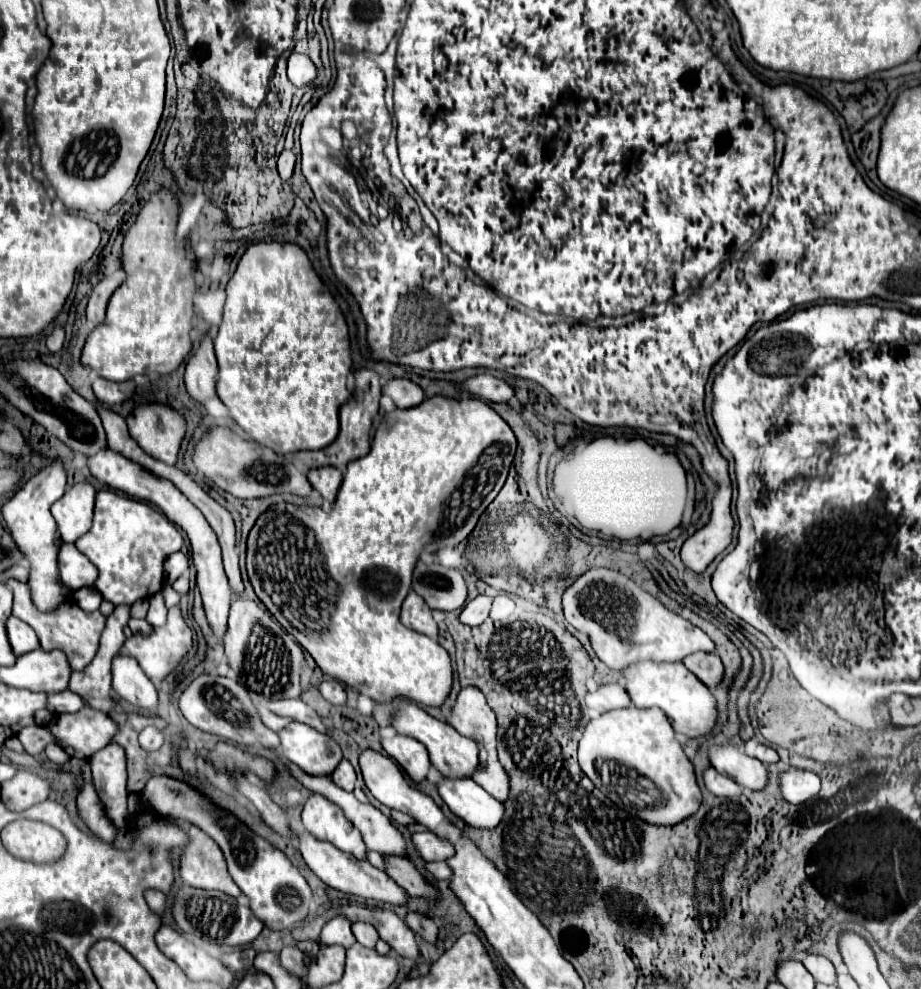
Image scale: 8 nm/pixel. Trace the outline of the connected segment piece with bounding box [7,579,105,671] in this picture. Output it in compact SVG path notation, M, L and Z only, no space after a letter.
M9 579L7 587L13 591L11 615L25 621L37 633L41 647L45 651L53 651L53 649L63 651L67 655L67 661L73 671L85 669L99 649L99 635L105 627L105 617L101 613L85 613L83 609L73 605L73 601L65 601L65 605L61 605L61 609L57 609L57 613L41 613L31 605L27 583L21 583L17 579Z

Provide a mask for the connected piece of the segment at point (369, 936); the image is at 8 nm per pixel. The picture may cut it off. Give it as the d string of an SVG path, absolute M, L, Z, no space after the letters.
M363 921L353 923L353 935L355 935L355 939L357 939L361 945L365 945L365 947L375 947L375 941L379 939L375 927L369 925L369 923L363 923Z

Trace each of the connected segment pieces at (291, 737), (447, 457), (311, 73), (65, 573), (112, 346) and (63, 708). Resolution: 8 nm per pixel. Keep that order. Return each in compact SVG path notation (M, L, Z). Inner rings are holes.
M291 721L285 729L279 731L279 739L281 755L307 773L331 775L331 771L341 761L341 749L335 739L319 733L305 723Z
M431 397L413 409L395 409L395 411L387 413L383 417L379 429L375 431L371 451L365 457L355 459L347 465L347 473L343 475L337 499L331 505L329 513L323 511L321 507L313 507L313 505L297 507L297 505L281 501L259 515L259 519L255 521L255 525L251 527L249 537L247 537L247 575L255 589L255 595L261 599L261 603L265 603L269 613L285 627L285 631L291 633L297 639L297 643L315 659L315 663L321 667L321 671L325 675L339 679L341 683L347 683L349 687L371 697L377 703L389 703L393 697L407 697L407 699L427 705L427 707L439 707L445 701L445 697L449 695L451 681L453 681L449 655L435 639L429 639L423 633L411 631L399 621L401 603L411 589L411 577L413 577L413 569L417 567L419 555L423 551L429 551L431 543L433 543L433 549L439 549L443 545L457 547L473 531L481 513L487 509L487 505L497 497L497 493L503 487L509 465L515 455L515 447L517 447L517 441L515 441L511 427L487 403L477 401L477 399L453 401L453 399L443 399L443 397ZM297 519L305 527L297 527ZM317 623L325 625L325 629L317 629Z
M295 53L289 57L287 77L295 89L301 89L301 87L313 83L313 79L317 77L317 71L315 71L315 65L311 63L311 59L307 55Z
M63 543L59 551L59 573L63 585L69 589L81 589L81 587L91 587L93 581L97 579L97 569L95 565L77 551L73 543Z
M169 191L155 193L149 203L141 209L137 221L129 229L123 243L123 267L127 271L125 283L113 293L107 305L107 315L101 325L97 325L81 351L81 365L85 369L95 371L99 377L115 383L123 383L133 379L135 375L147 373L171 373L179 367L179 363L191 351L191 317L193 317L193 265L187 259L185 251L175 247L175 225L177 225L177 199Z
M69 689L53 693L53 695L47 695L47 709L53 715L59 715L59 713L77 713L83 705L85 705L83 699L77 693L69 691Z

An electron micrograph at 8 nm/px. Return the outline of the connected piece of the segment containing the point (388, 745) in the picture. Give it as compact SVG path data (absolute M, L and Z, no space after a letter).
M397 733L393 737L381 739L381 745L383 745L385 753L391 759L395 759L415 783L425 779L425 775L431 767L431 761L429 761L427 749L417 739L411 739L407 735Z

